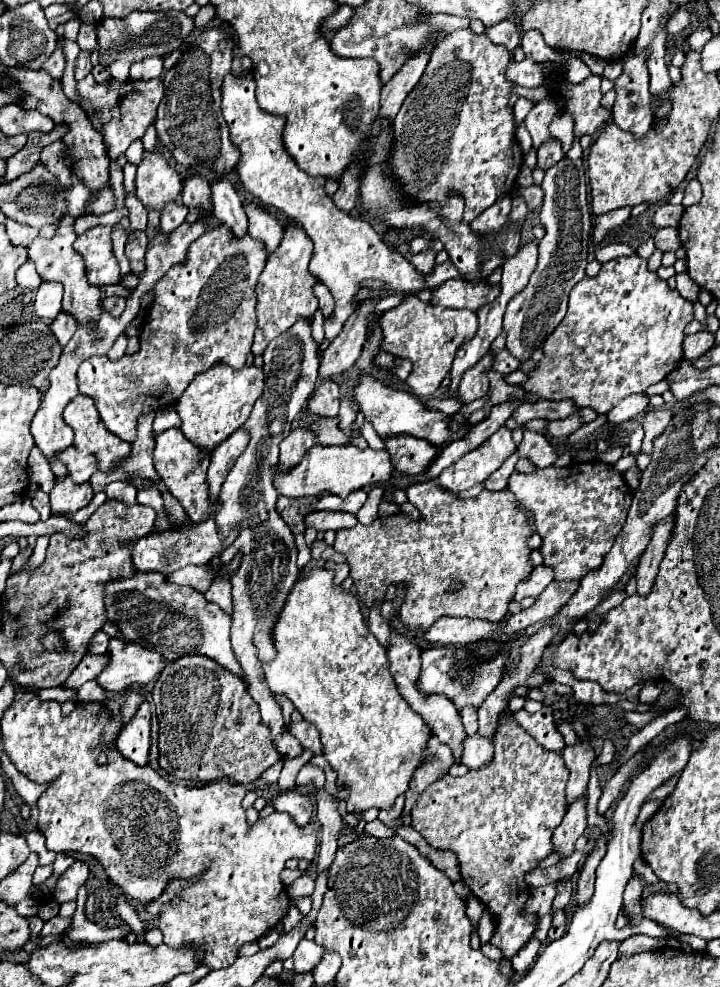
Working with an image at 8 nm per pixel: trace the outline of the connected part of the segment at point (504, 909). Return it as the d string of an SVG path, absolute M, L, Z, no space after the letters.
M505 712L493 736L493 760L479 770L469 770L465 776L453 778L443 776L439 782L427 786L411 810L411 826L435 848L451 850L457 854L461 878L471 888L471 894L479 898L495 920L493 946L501 948L505 958L511 960L519 948L527 944L537 928L535 914L523 914L527 900L531 898L531 888L523 880L525 872L537 868L553 852L551 836L561 824L567 812L565 786L569 770L565 768L563 756L557 752L543 750L523 728L517 726L511 712Z

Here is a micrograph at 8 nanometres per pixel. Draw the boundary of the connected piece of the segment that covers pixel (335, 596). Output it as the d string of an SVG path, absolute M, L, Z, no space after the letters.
M313 568L307 574L299 574L295 588L291 588L273 626L277 656L263 668L269 688L277 694L285 694L301 712L303 720L317 726L321 732L323 756L337 772L339 786L349 790L347 810L361 814L369 808L391 808L395 798L407 792L415 770L421 766L421 754L431 738L431 730L427 730L423 718L419 718L399 694L395 680L387 670L387 650L367 630L357 598L341 586L335 586L333 578L335 572L325 568Z

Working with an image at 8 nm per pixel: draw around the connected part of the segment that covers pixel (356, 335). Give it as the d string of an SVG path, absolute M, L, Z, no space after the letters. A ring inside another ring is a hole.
M375 300L363 302L359 306L359 310L355 310L355 314L351 314L351 318L347 318L339 336L321 354L321 368L319 368L321 380L333 378L335 374L343 374L355 364L355 360L361 354L363 342L365 342L367 314L373 312L373 304L375 304Z

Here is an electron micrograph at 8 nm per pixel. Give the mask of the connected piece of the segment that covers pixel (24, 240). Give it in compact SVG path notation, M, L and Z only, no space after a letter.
M7 220L5 228L7 228L9 240L13 244L19 244L19 246L29 246L33 242L33 238L37 238L37 236L53 236L55 234L55 225L45 225L37 229L17 224L13 220Z

